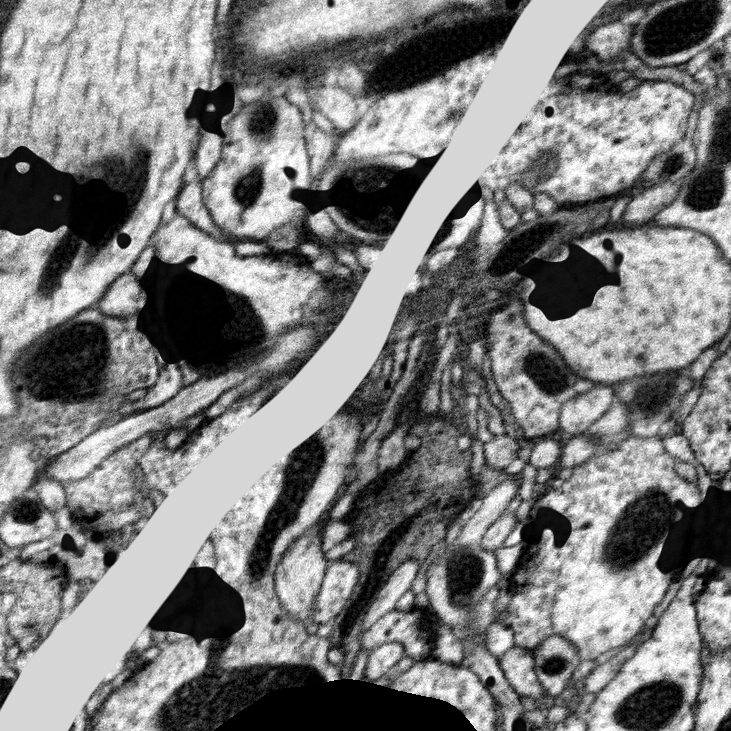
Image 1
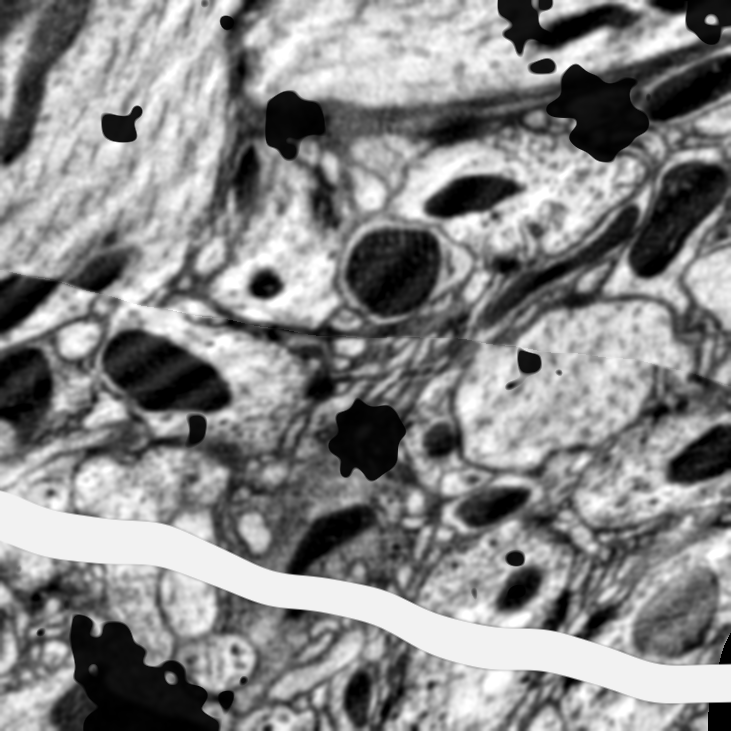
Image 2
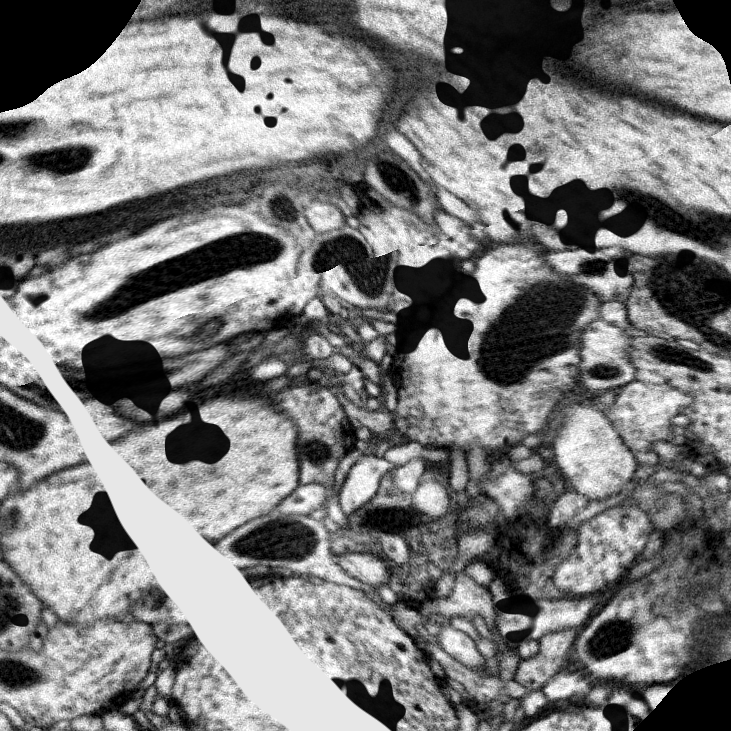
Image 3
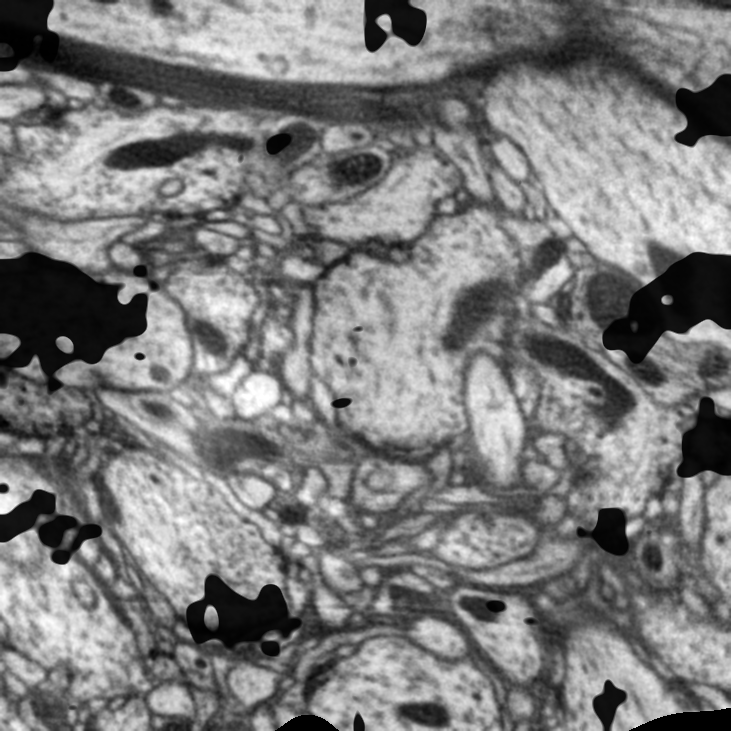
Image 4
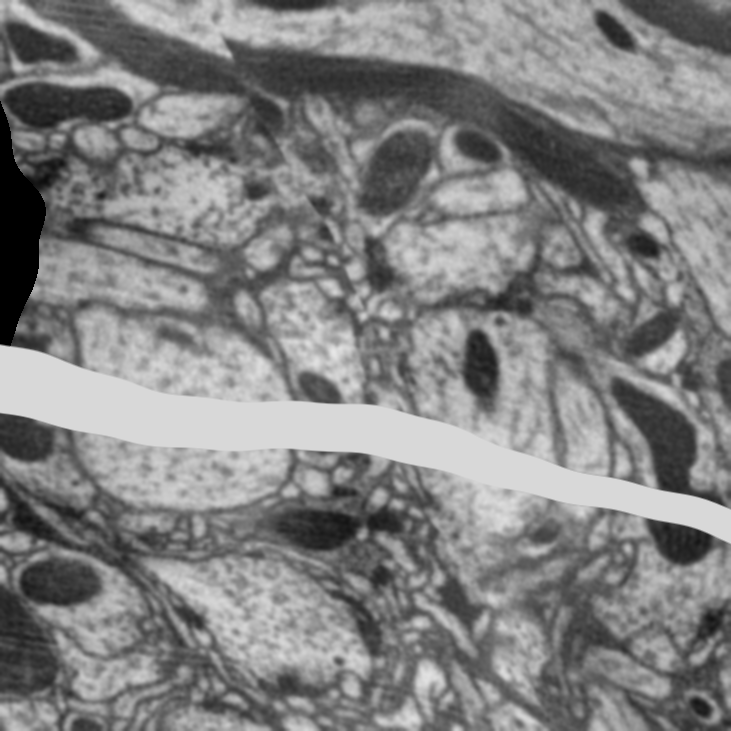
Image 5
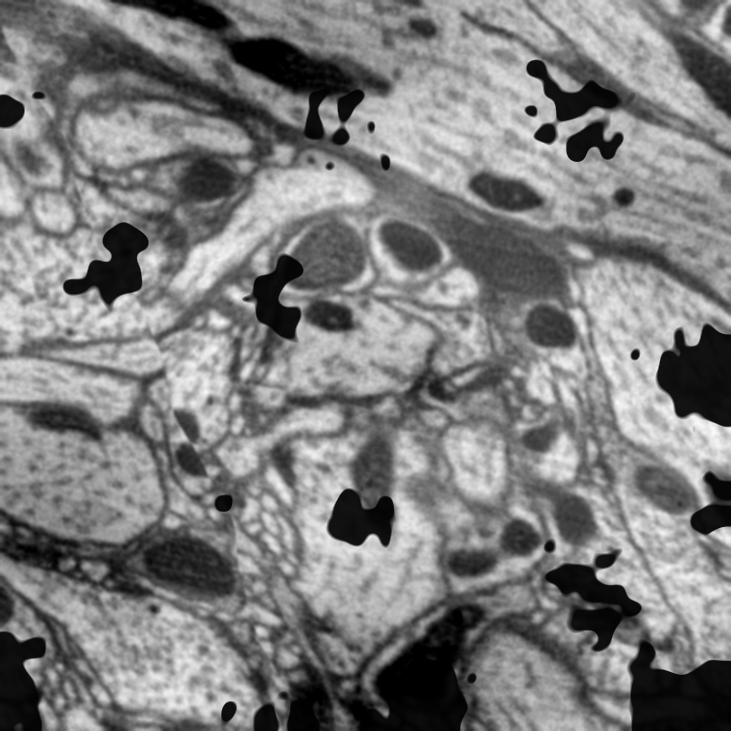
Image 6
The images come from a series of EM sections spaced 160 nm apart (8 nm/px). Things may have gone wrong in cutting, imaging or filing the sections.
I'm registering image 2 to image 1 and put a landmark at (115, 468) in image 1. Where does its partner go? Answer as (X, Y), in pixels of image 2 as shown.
(42, 478)

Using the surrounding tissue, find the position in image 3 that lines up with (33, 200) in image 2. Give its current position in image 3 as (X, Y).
(572, 89)

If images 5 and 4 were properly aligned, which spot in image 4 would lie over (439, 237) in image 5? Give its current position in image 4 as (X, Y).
(331, 211)

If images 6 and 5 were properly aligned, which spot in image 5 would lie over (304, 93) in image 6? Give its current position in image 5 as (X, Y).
(354, 18)

